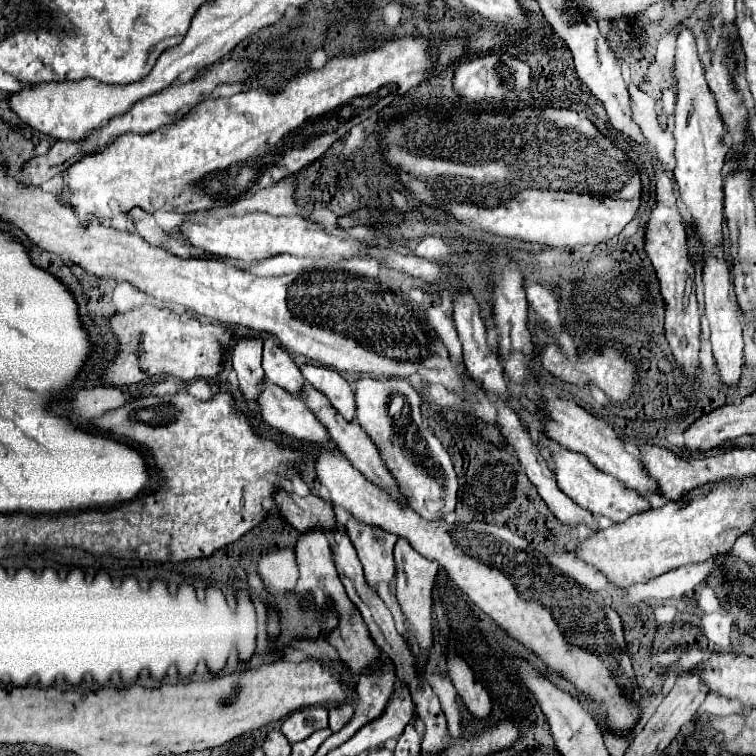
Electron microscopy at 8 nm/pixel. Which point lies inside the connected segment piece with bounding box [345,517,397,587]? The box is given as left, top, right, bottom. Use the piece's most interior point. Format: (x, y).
(374, 546)

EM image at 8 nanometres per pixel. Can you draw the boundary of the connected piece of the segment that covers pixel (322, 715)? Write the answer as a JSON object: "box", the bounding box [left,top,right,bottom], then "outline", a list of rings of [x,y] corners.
{"box":[281,707,327,743],"outline":[[[307,707],[291,713],[283,725],[281,731],[289,739],[289,743],[297,743],[307,739],[311,733],[327,727],[327,709],[323,707]]]}

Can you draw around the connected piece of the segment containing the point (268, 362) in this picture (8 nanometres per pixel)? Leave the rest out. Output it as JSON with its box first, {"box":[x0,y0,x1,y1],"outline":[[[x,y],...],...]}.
{"box":[263,337,305,395],"outline":[[[271,337],[263,339],[263,369],[271,383],[287,389],[293,395],[301,395],[305,379],[299,367],[293,363],[289,353],[281,349]]]}

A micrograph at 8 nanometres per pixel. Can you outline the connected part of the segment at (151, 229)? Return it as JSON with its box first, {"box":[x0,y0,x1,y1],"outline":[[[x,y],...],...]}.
{"box":[131,207,165,245],"outline":[[[135,207],[135,209],[131,211],[131,217],[133,217],[133,223],[135,223],[137,233],[139,233],[145,241],[149,241],[151,245],[159,245],[159,243],[161,243],[161,239],[163,239],[165,235],[163,235],[161,227],[155,223],[153,215],[143,213],[143,209]]]}

